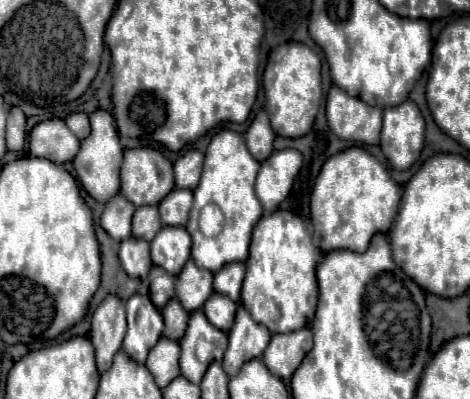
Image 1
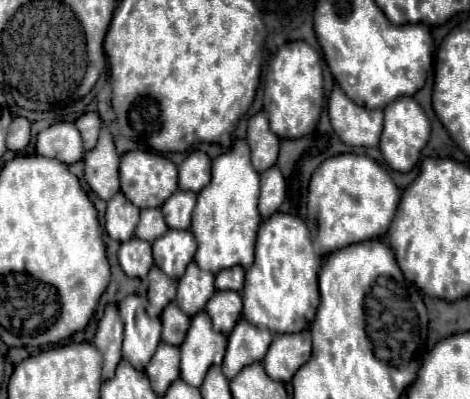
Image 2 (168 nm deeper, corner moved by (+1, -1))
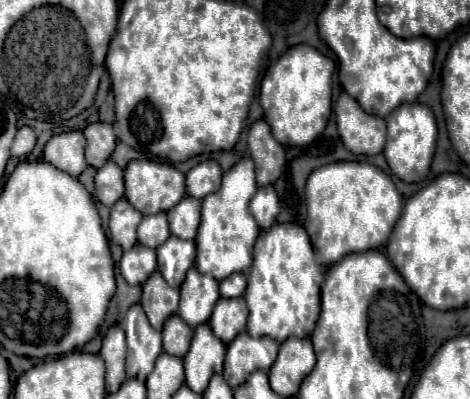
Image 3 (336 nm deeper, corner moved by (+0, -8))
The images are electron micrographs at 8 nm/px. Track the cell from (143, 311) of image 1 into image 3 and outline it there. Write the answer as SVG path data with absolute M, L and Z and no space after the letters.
M140 304L128 308L120 326L126 332L128 342L128 378L144 382L148 378L148 372L152 372L158 354L162 352L162 334L148 324L148 318Z

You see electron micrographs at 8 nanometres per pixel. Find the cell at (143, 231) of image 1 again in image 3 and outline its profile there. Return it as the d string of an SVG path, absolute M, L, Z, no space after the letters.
M158 212L152 216L144 216L138 228L138 242L148 246L148 248L158 248L168 240L170 228L168 228L168 218L166 212Z

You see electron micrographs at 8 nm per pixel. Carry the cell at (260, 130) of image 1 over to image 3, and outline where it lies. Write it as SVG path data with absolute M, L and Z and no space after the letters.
M258 120L250 126L248 152L256 164L258 186L274 184L286 166L286 158L284 158L284 146L274 140L266 120Z

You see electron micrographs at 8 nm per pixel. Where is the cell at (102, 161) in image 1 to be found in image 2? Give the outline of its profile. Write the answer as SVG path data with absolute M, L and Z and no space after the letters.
M103 123L99 143L83 157L85 181L93 193L103 201L109 201L119 191L119 155L115 151L109 127Z

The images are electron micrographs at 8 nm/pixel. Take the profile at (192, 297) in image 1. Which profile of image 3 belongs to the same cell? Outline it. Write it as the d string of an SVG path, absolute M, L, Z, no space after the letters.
M196 268L188 270L188 276L180 288L178 316L192 328L208 322L216 300L220 298L218 282L212 276L200 274Z

